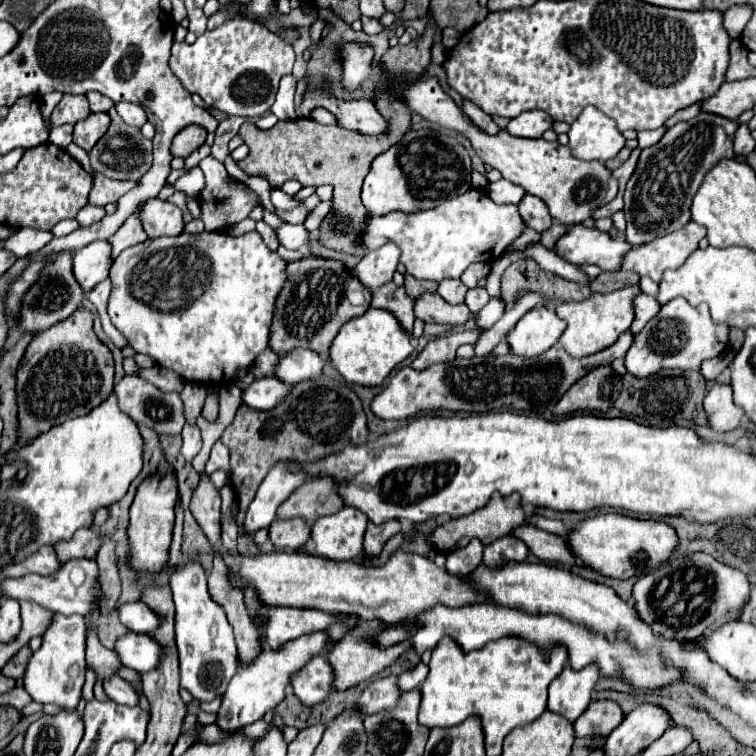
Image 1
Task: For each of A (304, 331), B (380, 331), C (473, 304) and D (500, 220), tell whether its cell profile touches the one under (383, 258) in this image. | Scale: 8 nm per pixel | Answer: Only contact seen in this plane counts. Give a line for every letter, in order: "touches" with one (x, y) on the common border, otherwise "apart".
A: touches (360, 282)
B: apart
C: apart
D: touches (385, 243)

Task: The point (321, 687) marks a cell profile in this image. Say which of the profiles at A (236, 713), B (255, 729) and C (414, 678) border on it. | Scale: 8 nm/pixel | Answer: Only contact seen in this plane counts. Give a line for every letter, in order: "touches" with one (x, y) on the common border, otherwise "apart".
A: touches (302, 667)
B: apart
C: apart

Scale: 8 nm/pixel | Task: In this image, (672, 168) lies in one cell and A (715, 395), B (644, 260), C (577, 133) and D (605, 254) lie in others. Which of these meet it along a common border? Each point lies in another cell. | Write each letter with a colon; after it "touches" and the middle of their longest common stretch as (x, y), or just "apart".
A: apart
B: touches (663, 235)
C: apart
D: touches (627, 241)

